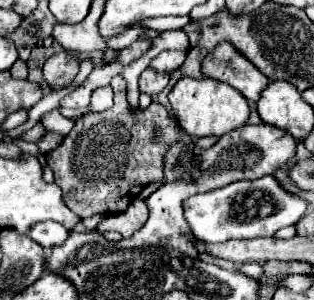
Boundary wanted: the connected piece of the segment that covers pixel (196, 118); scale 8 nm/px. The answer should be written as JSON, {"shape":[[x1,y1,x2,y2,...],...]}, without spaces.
{"shape":[[192,77,178,79,178,83,168,93,168,99,172,105,172,113,176,115,176,121,194,139,206,137,206,135,220,137,232,129,242,127,250,115,248,101,244,99,244,95,240,95,240,91,236,91,234,87,222,81,214,81,206,77,204,79,192,79]]}

